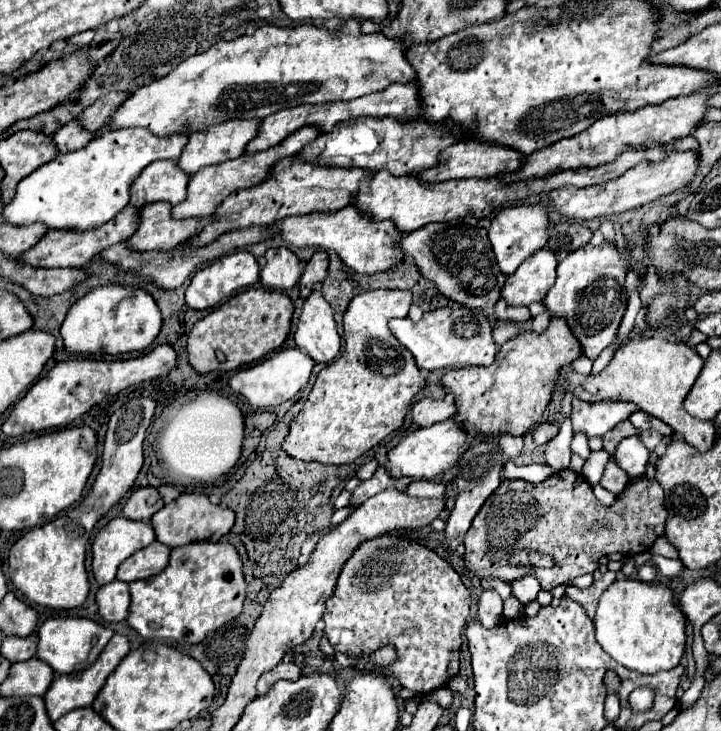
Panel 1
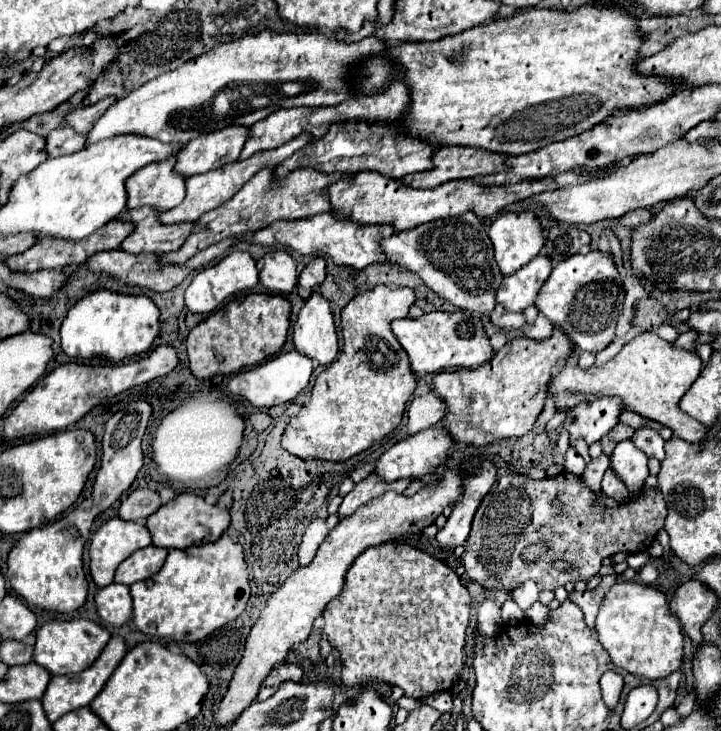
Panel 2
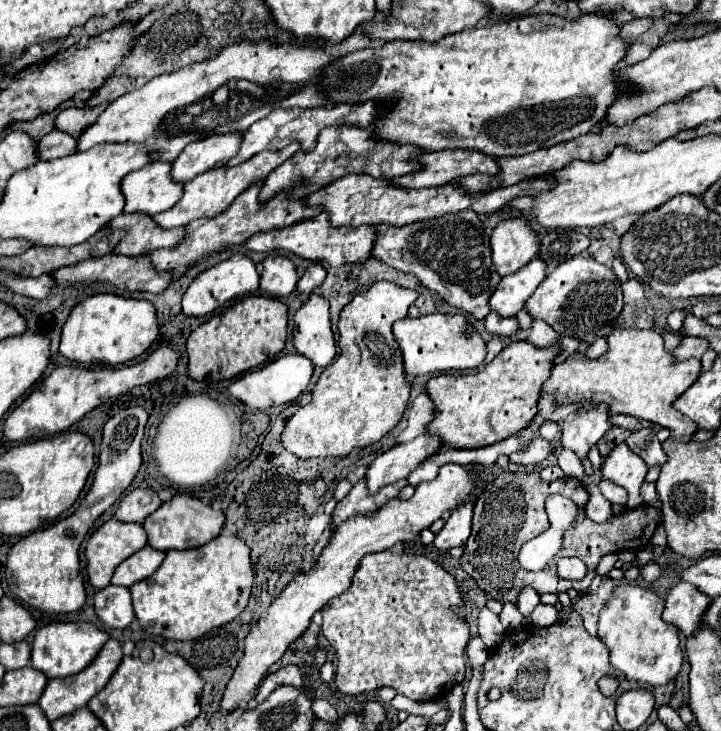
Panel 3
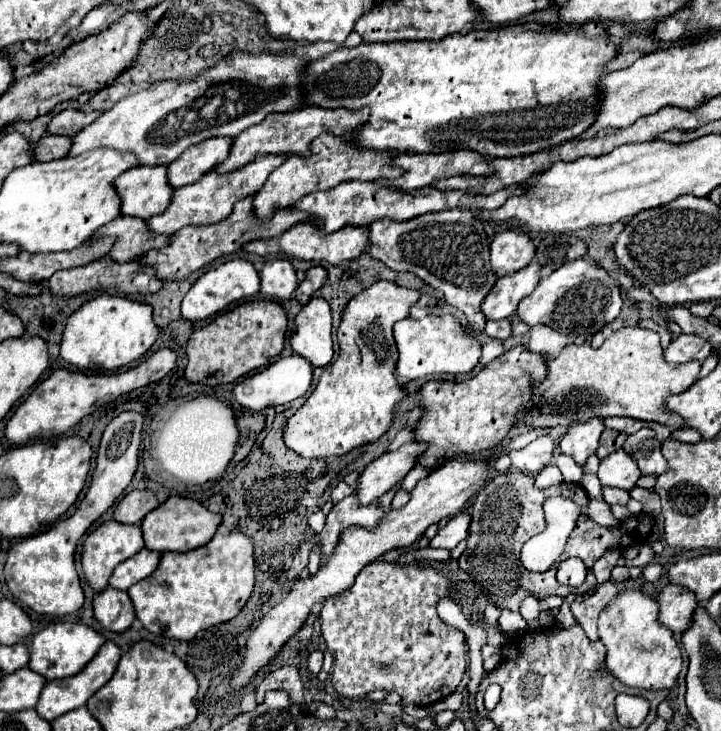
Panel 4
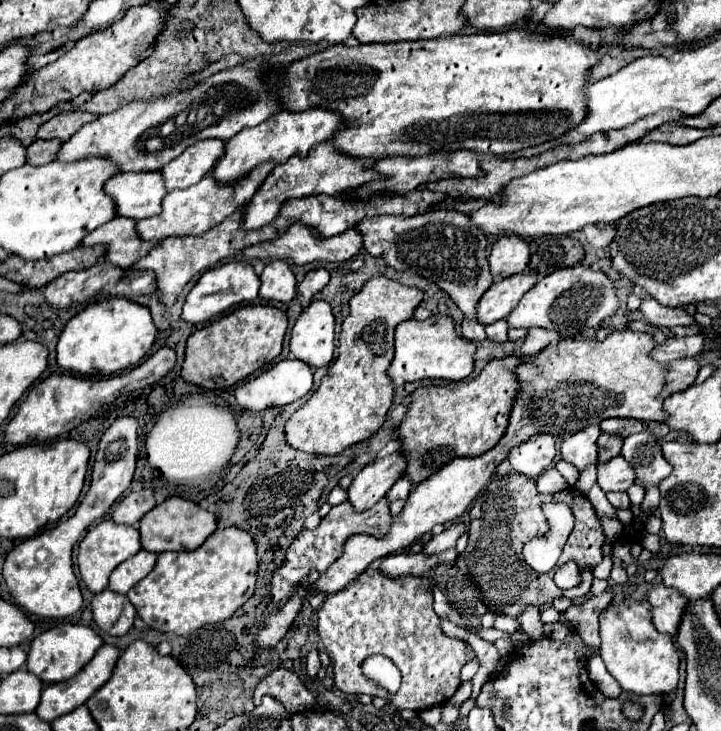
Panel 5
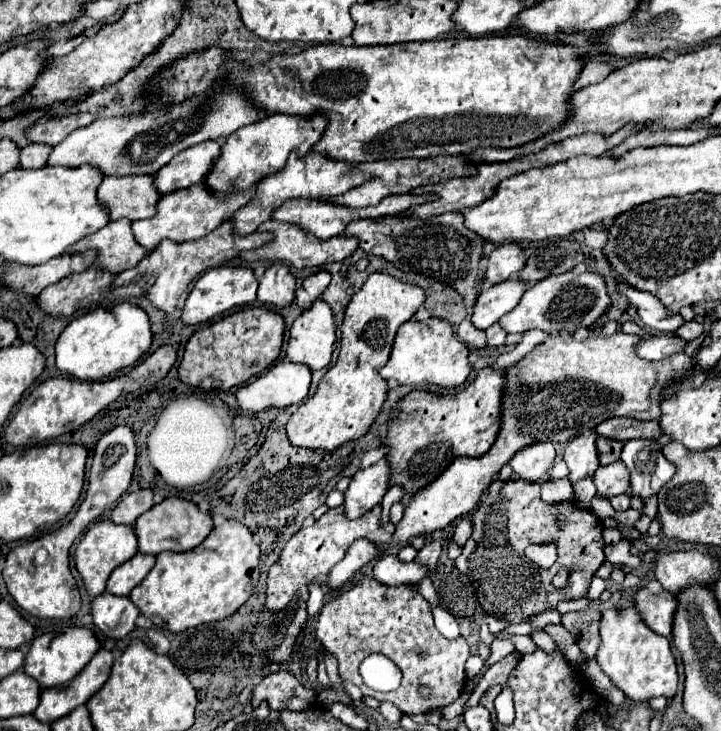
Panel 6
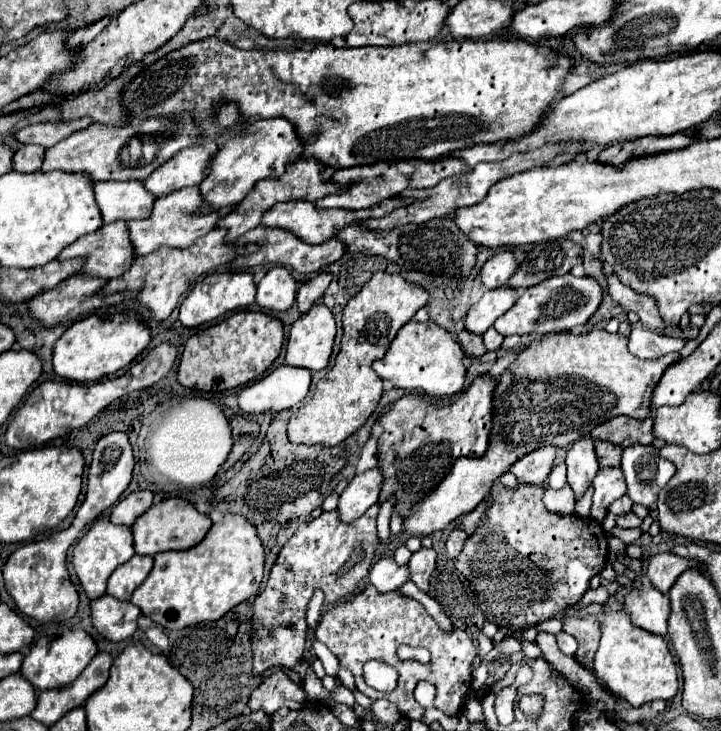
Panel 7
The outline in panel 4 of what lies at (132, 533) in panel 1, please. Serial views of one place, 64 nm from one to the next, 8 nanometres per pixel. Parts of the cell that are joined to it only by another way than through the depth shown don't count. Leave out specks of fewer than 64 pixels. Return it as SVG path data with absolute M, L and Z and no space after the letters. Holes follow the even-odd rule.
M116 520L104 522L100 524L96 530L92 530L86 540L84 540L84 552L82 552L82 570L84 576L88 580L88 584L96 590L102 592L108 586L108 578L112 576L114 568L124 562L126 558L134 556L136 552L140 552L144 548L144 540L142 540L142 532L140 526L134 524L120 524Z

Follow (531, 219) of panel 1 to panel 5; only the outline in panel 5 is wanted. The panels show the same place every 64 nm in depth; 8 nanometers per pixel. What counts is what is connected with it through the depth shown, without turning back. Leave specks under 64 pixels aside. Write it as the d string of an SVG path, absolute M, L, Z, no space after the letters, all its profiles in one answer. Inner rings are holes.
M500 236L492 246L488 262L494 280L518 274L530 262L528 242L522 240L520 236Z

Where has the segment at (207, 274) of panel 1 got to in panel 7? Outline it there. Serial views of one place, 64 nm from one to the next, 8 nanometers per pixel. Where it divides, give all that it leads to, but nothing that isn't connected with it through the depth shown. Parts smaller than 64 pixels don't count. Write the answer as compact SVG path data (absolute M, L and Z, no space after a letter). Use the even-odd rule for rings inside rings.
M214 272L214 274L208 274L204 280L200 280L192 288L188 298L180 306L178 318L184 326L196 328L196 326L212 322L212 320L216 320L228 312L244 310L244 308L252 306L254 296L256 296L256 284L254 284L254 278L250 272Z

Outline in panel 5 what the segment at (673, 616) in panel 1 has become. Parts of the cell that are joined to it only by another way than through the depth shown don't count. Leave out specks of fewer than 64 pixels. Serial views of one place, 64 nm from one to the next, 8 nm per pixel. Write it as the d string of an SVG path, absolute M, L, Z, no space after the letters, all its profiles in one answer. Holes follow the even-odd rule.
M626 598L622 602L612 602L600 616L600 638L600 656L622 690L634 694L670 694L676 688L680 652L676 650L672 636L654 628L650 604L646 604L646 600Z

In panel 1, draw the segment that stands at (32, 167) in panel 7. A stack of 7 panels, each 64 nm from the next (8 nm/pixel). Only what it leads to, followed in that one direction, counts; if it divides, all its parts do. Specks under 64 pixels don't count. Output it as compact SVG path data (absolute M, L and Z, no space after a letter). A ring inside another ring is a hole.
M72 120L72 122L64 124L64 126L54 134L54 142L56 142L56 146L58 146L58 152L60 152L60 154L66 154L66 152L80 150L80 148L86 146L94 136L96 136L96 132L86 132L86 128L82 130L82 124L78 124L78 120Z

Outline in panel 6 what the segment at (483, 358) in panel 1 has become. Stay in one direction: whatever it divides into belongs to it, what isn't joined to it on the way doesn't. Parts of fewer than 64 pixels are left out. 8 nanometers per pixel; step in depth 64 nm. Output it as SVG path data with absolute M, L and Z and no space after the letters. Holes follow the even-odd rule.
M428 318L422 322L408 320L398 328L390 360L386 366L380 368L380 374L386 380L394 378L398 384L460 386L466 382L472 370L468 362L468 354L470 354L470 348L456 338L454 328L448 320L442 320L442 318Z

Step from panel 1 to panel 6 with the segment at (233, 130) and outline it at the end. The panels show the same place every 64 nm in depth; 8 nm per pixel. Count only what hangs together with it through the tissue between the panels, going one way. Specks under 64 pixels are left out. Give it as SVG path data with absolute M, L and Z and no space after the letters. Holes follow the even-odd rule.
M206 140L202 144L182 150L178 156L170 160L170 164L166 164L156 172L154 184L158 192L170 194L174 190L200 184L218 156L220 152L216 140Z

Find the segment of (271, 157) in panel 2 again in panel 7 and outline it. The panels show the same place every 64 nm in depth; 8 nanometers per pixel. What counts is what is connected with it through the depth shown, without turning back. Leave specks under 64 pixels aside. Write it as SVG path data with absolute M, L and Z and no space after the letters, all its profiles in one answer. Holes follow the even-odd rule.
M198 186L182 188L170 196L162 196L162 200L156 200L150 218L128 222L136 254L150 254L162 244L172 248L188 248L196 242L196 238L206 236L214 228L214 224L218 224L218 216L230 212L230 208L224 208L222 212L208 212L206 216L198 216L198 208L202 208L202 196L198 196Z

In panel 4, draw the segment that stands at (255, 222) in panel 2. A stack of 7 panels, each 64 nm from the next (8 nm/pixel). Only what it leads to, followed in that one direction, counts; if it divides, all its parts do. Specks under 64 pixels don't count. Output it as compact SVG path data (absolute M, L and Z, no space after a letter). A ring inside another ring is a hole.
M246 196L246 200L238 200L238 204L234 206L232 214L226 220L220 220L218 224L210 224L210 228L182 228L182 232L176 232L172 236L172 242L160 250L150 250L144 258L142 264L150 264L156 270L156 276L160 280L170 280L174 278L176 282L186 278L188 274L192 274L194 270L202 268L204 264L236 252L238 248L242 248L242 244L256 240L256 238L274 238L282 232L286 232L292 224L298 222L306 222L310 220L308 212L298 212L298 208L290 206L290 208L278 208L278 212L274 212L274 216L270 220L266 220L266 224L254 224L254 212L250 212L250 200L254 196Z

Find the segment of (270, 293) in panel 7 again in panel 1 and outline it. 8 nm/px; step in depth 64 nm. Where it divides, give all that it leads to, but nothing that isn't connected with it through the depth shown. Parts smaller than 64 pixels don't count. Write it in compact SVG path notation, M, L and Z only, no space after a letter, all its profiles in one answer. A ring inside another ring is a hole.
M270 248L266 252L266 266L260 272L260 282L264 288L288 292L300 280L300 274L300 260L290 248Z

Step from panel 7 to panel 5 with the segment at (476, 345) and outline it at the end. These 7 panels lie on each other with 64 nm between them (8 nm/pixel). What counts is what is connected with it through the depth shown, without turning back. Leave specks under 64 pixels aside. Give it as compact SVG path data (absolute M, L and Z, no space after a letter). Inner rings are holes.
M428 210L418 216L374 216L356 224L364 236L364 250L370 256L384 258L394 270L410 270L432 280L464 312L462 336L472 342L486 340L484 326L476 316L476 304L494 282L488 268L488 238L470 224L468 214L458 210Z

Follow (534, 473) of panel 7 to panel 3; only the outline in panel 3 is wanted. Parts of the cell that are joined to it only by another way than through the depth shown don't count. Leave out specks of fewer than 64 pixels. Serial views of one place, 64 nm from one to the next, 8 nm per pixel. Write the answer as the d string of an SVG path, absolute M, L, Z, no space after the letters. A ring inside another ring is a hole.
M538 436L532 440L528 450L518 452L516 456L510 456L510 460L516 464L524 464L524 466L536 466L536 464L542 464L542 460L546 460L550 456L550 452L552 452L550 442Z

